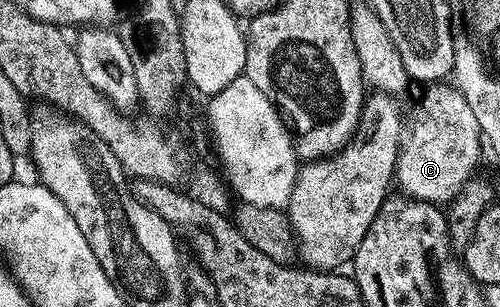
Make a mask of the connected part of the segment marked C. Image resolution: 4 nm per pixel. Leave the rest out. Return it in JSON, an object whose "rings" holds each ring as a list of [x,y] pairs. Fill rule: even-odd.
{"rings":[[[432,83],[427,86],[428,89],[424,93],[424,98],[420,101],[421,113],[417,115],[416,122],[411,122],[410,128],[407,130],[406,136],[400,142],[400,154],[396,160],[396,172],[394,174],[395,184],[400,184],[399,192],[403,196],[412,198],[413,201],[429,201],[432,205],[439,207],[447,206],[449,201],[453,201],[458,195],[458,191],[462,191],[464,184],[474,176],[477,172],[476,164],[480,161],[480,145],[482,149],[482,138],[480,128],[478,127],[478,119],[474,119],[474,111],[470,111],[470,103],[466,103],[466,99],[462,99],[462,95],[456,90],[455,85],[451,83]]]}

